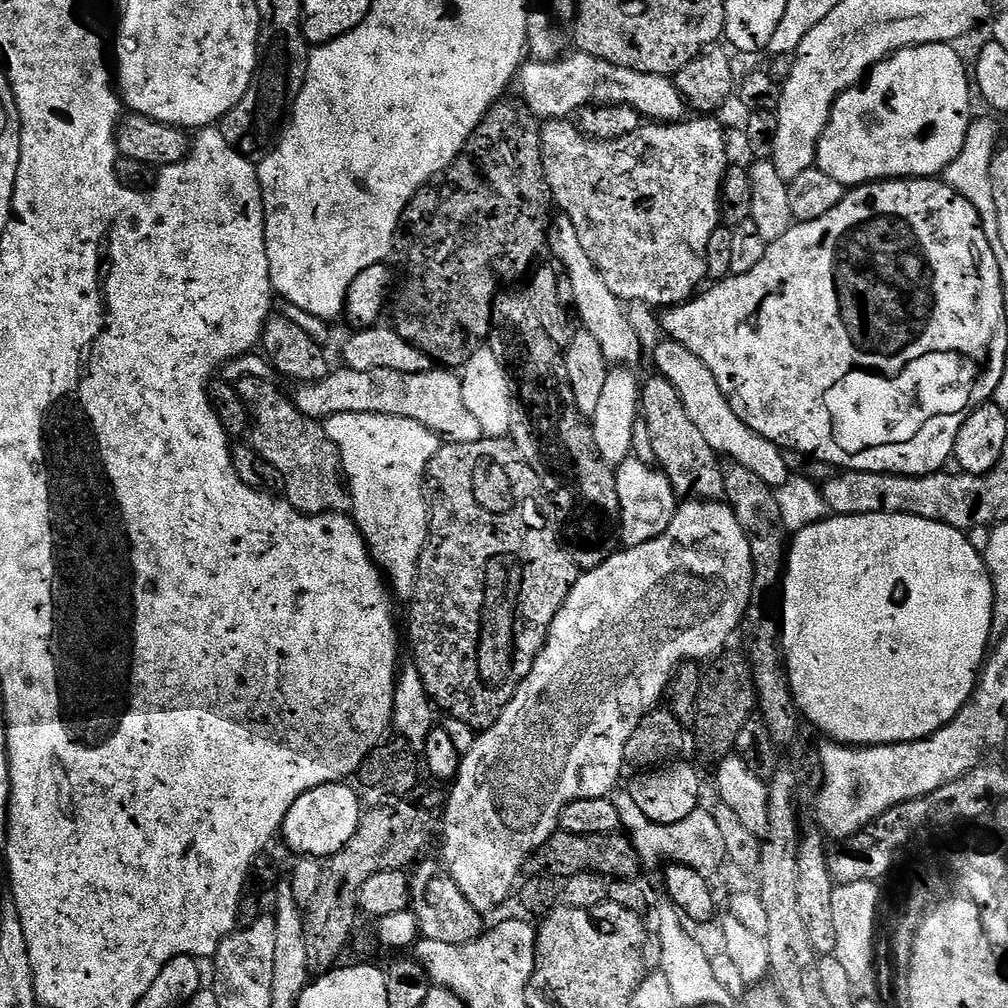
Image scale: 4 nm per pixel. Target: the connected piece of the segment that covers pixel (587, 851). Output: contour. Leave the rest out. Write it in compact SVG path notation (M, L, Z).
M559 830L524 862L524 872L528 876L551 876L560 882L583 872L597 872L598 875L605 878L631 880L641 875L640 868L642 869L640 853L637 852L627 835L583 836Z

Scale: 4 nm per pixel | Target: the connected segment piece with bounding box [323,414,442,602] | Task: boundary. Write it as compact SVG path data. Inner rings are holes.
M334 414L323 421L326 434L334 446L338 446L340 451L340 461L344 467L344 475L349 492L352 493L351 515L354 517L360 533L364 535L364 540L368 544L372 554L372 559L380 565L385 577L390 581L390 588L397 597L400 596L404 602L411 601L412 595L416 593L416 579L420 569L420 555L424 553L424 547L428 541L428 502L426 499L426 477L428 474L428 463L434 458L434 454L442 446L441 437L430 431L422 422L414 422L410 418L398 418L397 416L387 416L386 414Z

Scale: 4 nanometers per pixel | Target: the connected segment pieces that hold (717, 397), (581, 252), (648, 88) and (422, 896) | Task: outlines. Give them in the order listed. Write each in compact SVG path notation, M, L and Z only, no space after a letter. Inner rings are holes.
M664 338L661 341L656 348L655 371L665 376L674 386L674 390L678 390L686 406L686 412L690 414L690 418L694 418L694 424L698 426L698 430L702 430L706 442L710 442L713 450L731 463L741 464L748 470L754 470L772 489L781 488L790 475L782 449L774 442L762 438L762 434L752 430L740 417L740 413L732 407L731 400L724 395L714 374L703 361L690 350L686 350L686 346L682 346L677 340Z
M563 214L557 215L552 221L549 233L550 252L557 256L559 267L566 277L567 287L570 289L570 300L574 305L575 315L583 329L594 334L598 344L602 346L602 354L606 354L609 365L636 366L640 360L640 336L632 325L630 317L624 313L625 301L617 298L606 286L606 278L598 274L594 262L590 262L590 254L582 248L582 241L578 238L575 223Z
M582 51L575 55L554 61L532 60L517 72L514 88L520 91L519 99L541 121L563 120L592 105L627 106L649 121L666 124L683 121L689 115L684 95L669 77L614 66Z
M424 868L424 872L414 872L412 885L411 911L414 913L418 932L425 940L434 942L450 942L465 944L485 935L485 917L470 902L466 902L466 894L458 890L451 876L442 868Z

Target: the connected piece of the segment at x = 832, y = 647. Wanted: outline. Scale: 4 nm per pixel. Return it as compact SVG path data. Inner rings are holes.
M832 514L827 520L806 526L806 530L791 537L782 581L784 660L788 663L788 681L801 717L807 723L809 720L818 731L825 732L829 741L845 746L908 744L911 740L925 740L927 736L934 735L962 711L978 687L978 677L990 648L988 636L993 635L993 606L992 576L984 564L983 555L971 545L967 531L910 514Z

